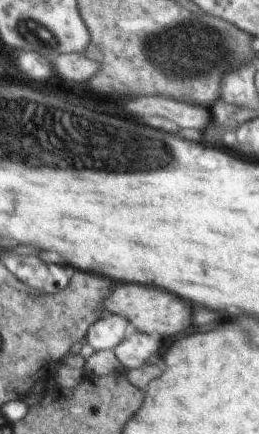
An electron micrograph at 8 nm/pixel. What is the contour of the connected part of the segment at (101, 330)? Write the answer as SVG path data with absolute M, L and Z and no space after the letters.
M104 312L95 323L91 324L87 342L96 351L113 350L130 332L131 324L125 316Z

